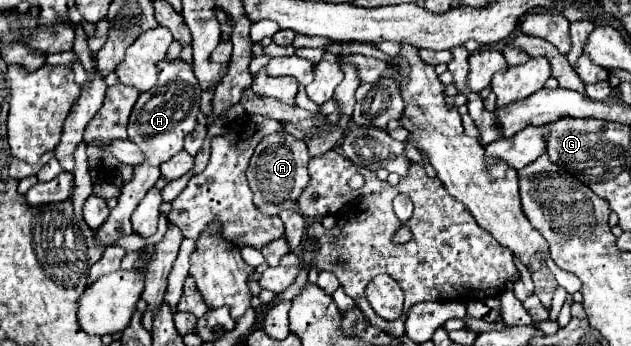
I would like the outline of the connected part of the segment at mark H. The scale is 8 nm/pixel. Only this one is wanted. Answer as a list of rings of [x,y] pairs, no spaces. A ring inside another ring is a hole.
[[[162,60],[158,66],[158,82],[152,90],[140,94],[138,102],[132,108],[130,122],[128,122],[128,140],[132,140],[144,154],[144,160],[134,166],[132,178],[122,186],[122,192],[118,196],[118,206],[112,208],[108,220],[98,228],[98,242],[100,244],[114,244],[114,240],[132,234],[130,216],[140,204],[140,200],[146,196],[146,192],[156,184],[160,178],[160,162],[170,160],[176,152],[182,150],[184,136],[194,130],[196,114],[200,112],[200,84],[184,62],[168,62]]]

